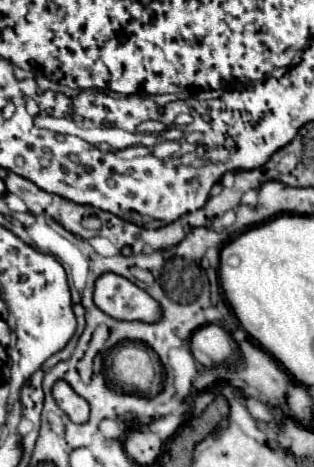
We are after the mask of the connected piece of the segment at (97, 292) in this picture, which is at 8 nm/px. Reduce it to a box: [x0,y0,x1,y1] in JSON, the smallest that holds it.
[94,274,162,322]

